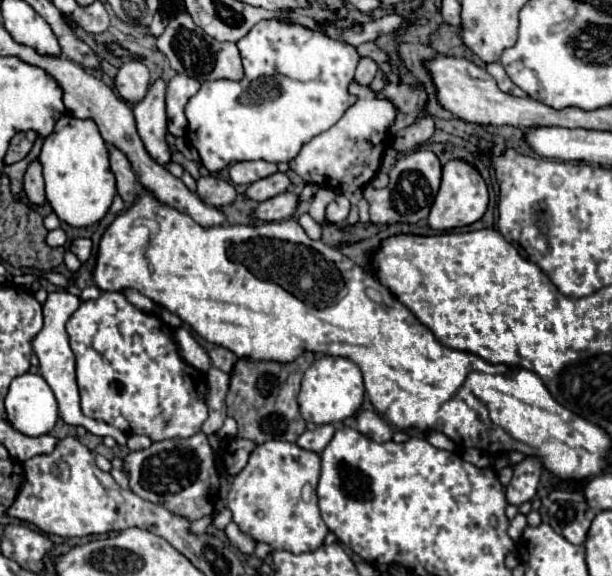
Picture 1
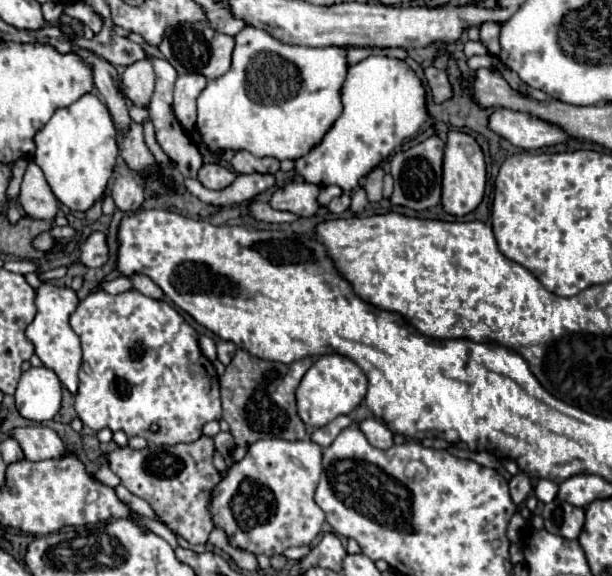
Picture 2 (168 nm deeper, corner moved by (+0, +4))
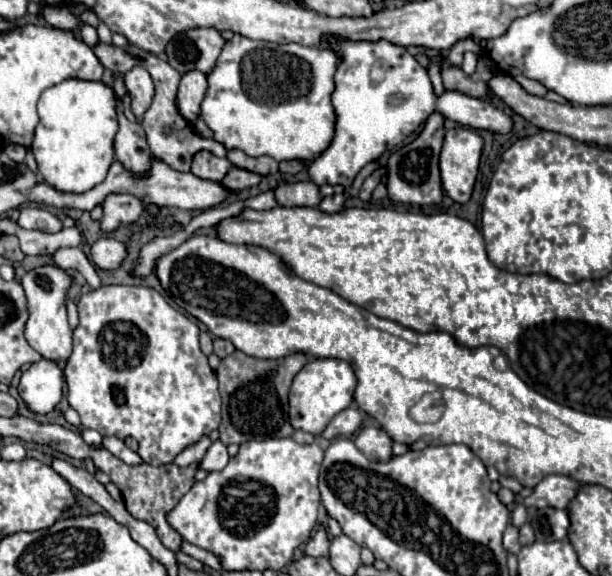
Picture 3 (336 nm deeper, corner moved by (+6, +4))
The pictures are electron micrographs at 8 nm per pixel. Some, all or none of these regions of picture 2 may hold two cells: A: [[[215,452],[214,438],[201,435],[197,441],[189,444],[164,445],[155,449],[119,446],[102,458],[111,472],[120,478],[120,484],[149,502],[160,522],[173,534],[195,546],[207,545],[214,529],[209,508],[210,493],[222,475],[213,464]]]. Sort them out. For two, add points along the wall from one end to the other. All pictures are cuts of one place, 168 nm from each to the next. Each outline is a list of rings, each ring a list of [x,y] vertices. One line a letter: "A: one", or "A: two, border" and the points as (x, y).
A: one

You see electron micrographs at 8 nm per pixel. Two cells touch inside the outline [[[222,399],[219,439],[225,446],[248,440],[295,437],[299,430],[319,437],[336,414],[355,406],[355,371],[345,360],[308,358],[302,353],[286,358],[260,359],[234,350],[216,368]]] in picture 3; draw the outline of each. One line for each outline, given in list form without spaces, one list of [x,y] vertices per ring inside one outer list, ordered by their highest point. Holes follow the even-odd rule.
[[[236,349],[233,354],[221,359],[220,366],[216,368],[218,389],[222,399],[222,421],[218,426],[221,442],[228,447],[230,444],[240,445],[248,440],[268,439],[268,437],[295,437],[296,433],[289,423],[288,394],[293,378],[308,360],[309,358],[302,353],[290,354],[286,358],[260,359],[247,356]]]
[[[309,358],[305,366],[293,378],[288,394],[289,423],[295,433],[303,430],[319,437],[336,414],[355,406],[356,386],[357,376],[349,362],[336,360],[336,358]]]

